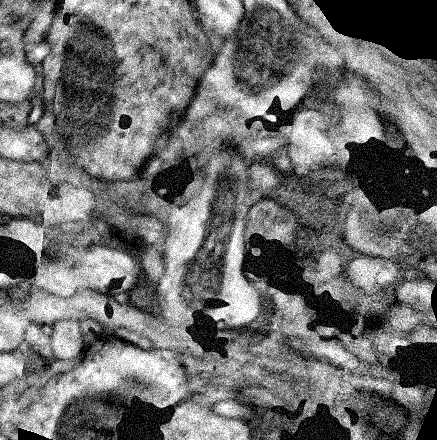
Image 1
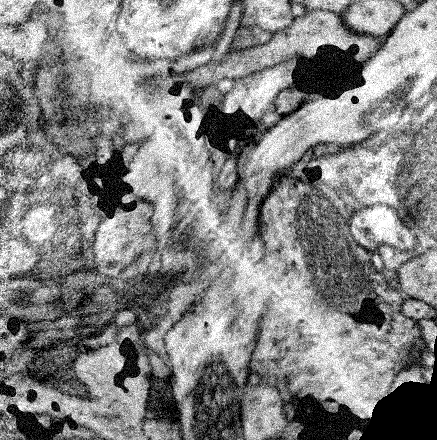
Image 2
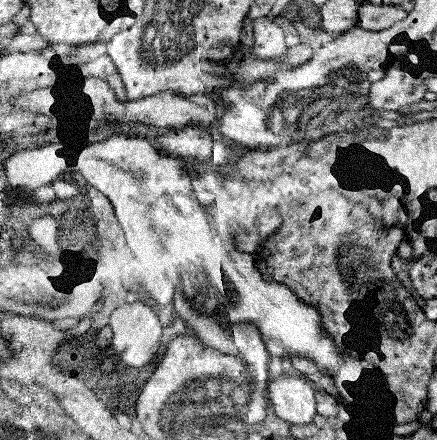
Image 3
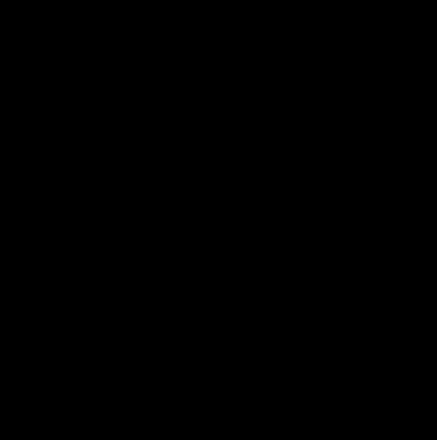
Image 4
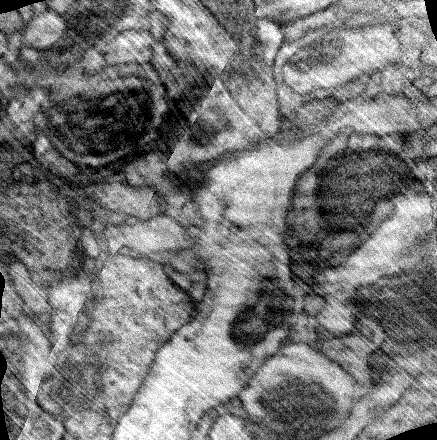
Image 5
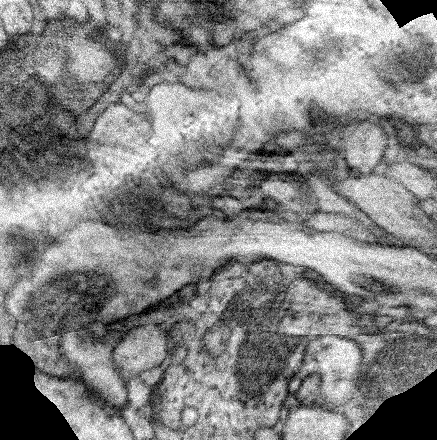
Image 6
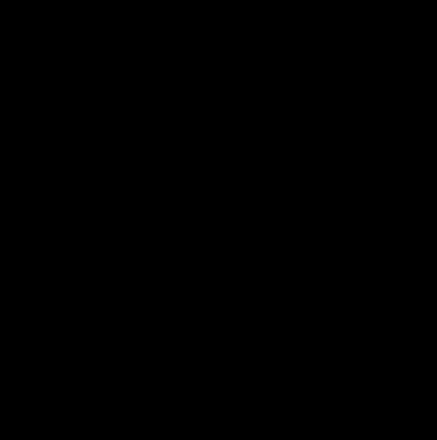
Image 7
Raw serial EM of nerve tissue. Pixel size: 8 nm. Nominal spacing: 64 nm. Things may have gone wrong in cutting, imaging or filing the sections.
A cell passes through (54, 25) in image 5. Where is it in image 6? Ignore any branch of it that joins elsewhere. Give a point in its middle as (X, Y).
(412, 178)

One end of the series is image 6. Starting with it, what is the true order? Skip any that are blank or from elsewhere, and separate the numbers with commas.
6, 2, 1, 3, 5

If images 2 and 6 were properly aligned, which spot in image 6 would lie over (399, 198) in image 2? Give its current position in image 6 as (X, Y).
(374, 355)

